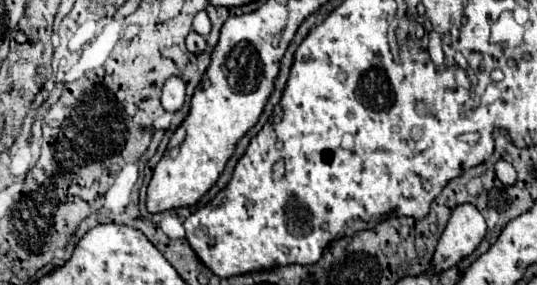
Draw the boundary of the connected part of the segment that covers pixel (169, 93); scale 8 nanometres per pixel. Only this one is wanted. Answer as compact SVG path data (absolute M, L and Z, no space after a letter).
M170 77L164 83L164 91L162 91L162 107L168 113L176 113L186 101L186 87L178 77Z

